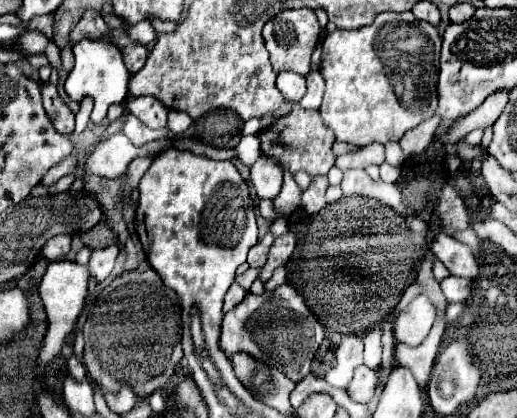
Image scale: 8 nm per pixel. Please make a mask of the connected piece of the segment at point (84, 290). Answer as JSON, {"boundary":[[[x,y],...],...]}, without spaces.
{"boundary":[[[56,260],[56,262],[48,264],[48,268],[42,276],[42,282],[40,282],[40,296],[44,302],[48,328],[46,328],[46,336],[44,336],[44,346],[40,348],[38,358],[36,358],[38,364],[46,366],[60,354],[64,340],[74,330],[74,324],[76,324],[76,320],[84,308],[84,300],[88,294],[88,280],[90,280],[88,268],[82,264],[76,264],[70,260]]]}

